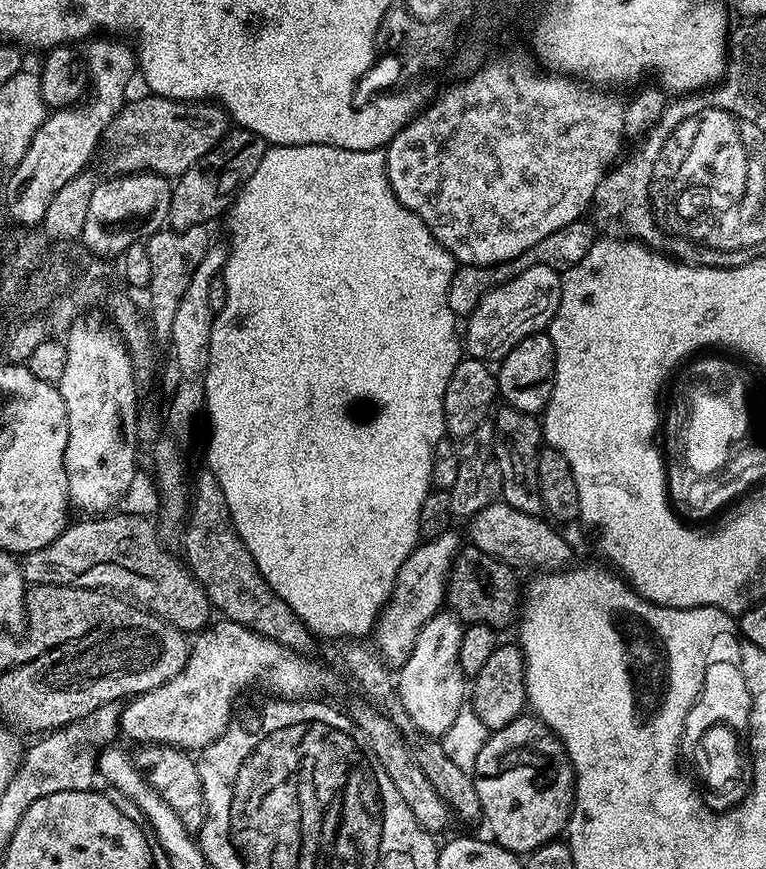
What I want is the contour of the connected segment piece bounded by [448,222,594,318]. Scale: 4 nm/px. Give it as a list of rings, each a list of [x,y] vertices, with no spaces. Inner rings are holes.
[[[584,223],[567,224],[566,230],[554,230],[554,234],[542,238],[542,242],[538,242],[530,250],[526,250],[524,258],[514,258],[497,264],[465,264],[457,267],[456,273],[450,278],[450,290],[448,291],[450,310],[457,318],[467,318],[471,316],[478,306],[478,302],[482,302],[482,298],[491,288],[497,288],[500,284],[505,284],[514,278],[518,278],[518,274],[530,270],[530,266],[552,262],[552,252],[578,250],[578,252],[582,253],[582,250],[586,250],[586,246],[591,246],[594,242],[594,235],[592,236],[593,225]],[[532,249],[534,254],[532,254]],[[534,256],[536,256],[536,263],[532,260]]]

